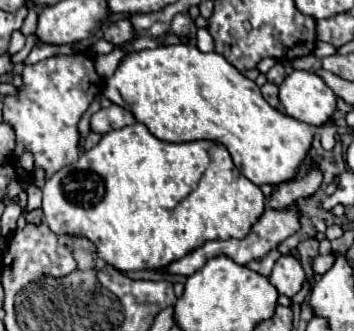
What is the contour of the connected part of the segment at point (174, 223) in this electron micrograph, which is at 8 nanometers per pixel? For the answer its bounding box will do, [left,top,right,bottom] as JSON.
[44,122,264,272]

